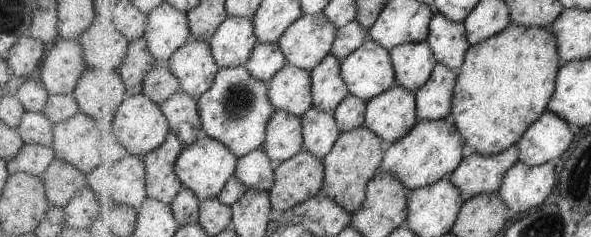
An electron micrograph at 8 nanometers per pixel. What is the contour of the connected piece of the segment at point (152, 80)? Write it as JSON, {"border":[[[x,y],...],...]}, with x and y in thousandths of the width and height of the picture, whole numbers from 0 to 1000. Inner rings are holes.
{"border":[[[269,270],[242,346],[242,397],[267,443],[277,439],[306,380],[306,346],[284,274]]]}

